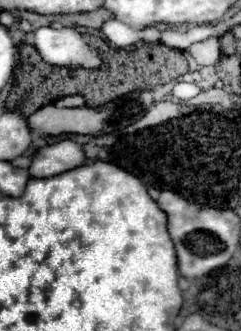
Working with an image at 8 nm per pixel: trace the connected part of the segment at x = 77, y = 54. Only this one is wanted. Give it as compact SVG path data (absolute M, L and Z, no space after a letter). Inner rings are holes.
M40 27L34 33L34 47L44 61L62 67L100 67L100 57L86 45L76 29Z

